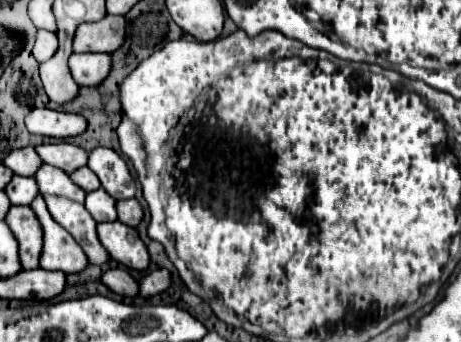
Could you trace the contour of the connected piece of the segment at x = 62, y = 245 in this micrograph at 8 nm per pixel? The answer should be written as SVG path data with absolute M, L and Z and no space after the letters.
M37 195L37 199L33 199L29 207L35 211L43 229L43 251L39 257L39 267L63 273L83 271L87 267L87 257L83 249L77 247L75 239L59 223L53 221L43 197Z

